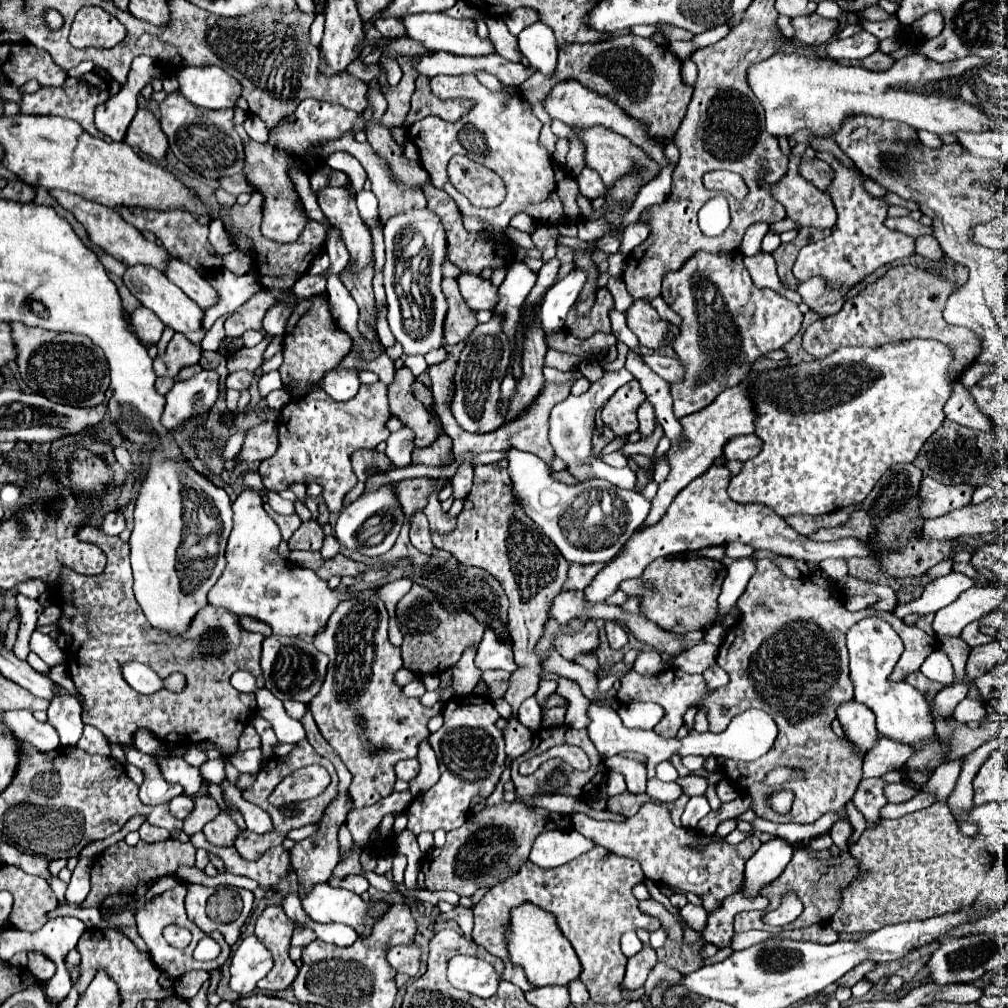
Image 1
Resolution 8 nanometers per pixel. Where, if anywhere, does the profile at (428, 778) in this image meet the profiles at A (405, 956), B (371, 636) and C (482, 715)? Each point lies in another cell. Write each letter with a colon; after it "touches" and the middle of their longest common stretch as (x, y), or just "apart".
A: apart
B: touches (418, 746)
C: touches (438, 769)

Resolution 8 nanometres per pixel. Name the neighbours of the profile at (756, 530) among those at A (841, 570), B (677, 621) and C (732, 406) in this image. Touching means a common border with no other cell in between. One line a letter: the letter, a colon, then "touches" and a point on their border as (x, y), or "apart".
A: touches (832, 557)
B: touches (649, 563)
C: touches (675, 497)

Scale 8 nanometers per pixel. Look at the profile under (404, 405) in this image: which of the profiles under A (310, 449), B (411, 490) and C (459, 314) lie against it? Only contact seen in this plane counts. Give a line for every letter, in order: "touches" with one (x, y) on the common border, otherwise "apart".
A: touches (387, 400)
B: apart
C: apart

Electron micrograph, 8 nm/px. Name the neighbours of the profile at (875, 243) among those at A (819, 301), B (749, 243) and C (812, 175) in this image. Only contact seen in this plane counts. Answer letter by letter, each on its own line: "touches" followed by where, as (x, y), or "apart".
A: touches (826, 283)
B: apart
C: touches (830, 169)

